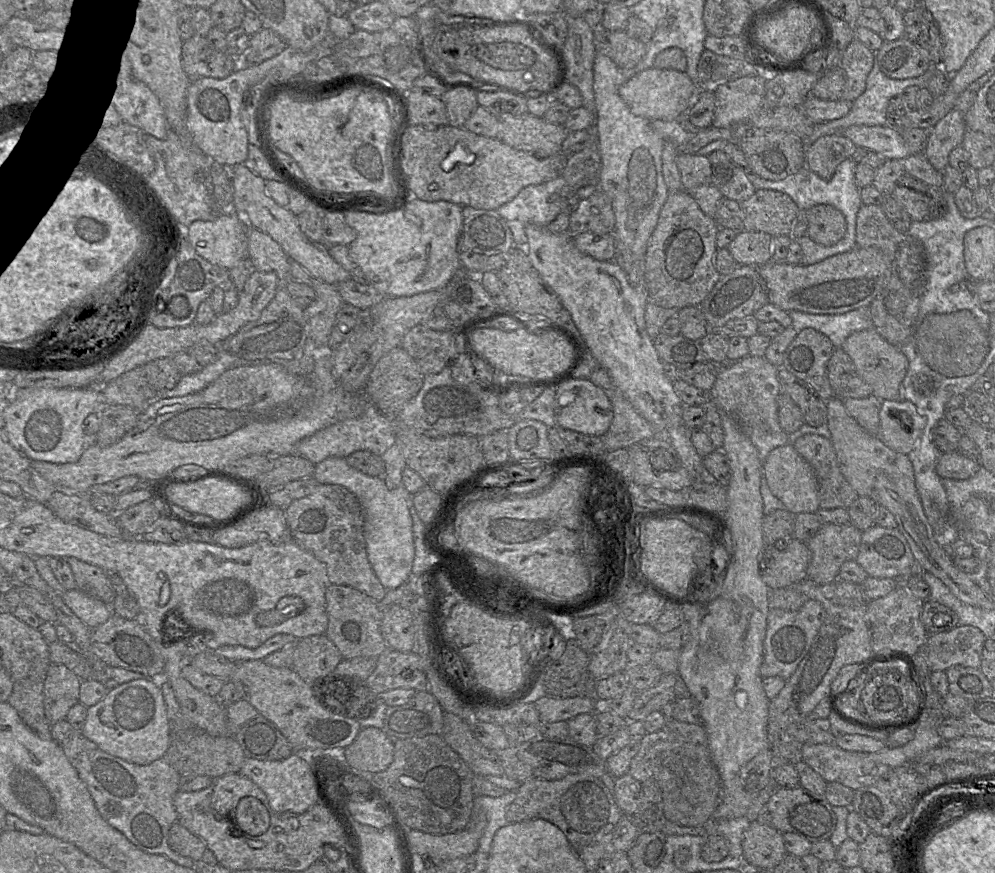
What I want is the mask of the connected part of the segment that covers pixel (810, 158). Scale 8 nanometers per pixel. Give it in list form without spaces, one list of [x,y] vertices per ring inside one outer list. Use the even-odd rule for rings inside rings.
[[[842,134],[822,136],[814,142],[807,144],[805,150],[805,166],[823,180],[830,180],[837,166],[846,159],[852,159],[856,146]]]

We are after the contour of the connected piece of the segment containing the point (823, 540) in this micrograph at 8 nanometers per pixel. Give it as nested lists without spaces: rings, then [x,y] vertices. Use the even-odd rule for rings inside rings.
[[[823,524],[807,542],[811,560],[807,579],[821,587],[831,587],[837,580],[841,565],[855,560],[862,532],[852,524]]]

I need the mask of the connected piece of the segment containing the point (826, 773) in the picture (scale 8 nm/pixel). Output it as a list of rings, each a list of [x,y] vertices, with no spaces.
[[[804,743],[799,747],[799,760],[827,783],[838,782],[853,791],[874,784],[891,769],[874,762],[868,754],[845,751],[834,744],[825,743]]]

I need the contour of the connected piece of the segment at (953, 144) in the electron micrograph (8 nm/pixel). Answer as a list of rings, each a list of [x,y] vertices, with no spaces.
[[[954,109],[928,131],[923,155],[940,172],[949,165],[950,153],[962,146],[967,131],[964,114]]]

